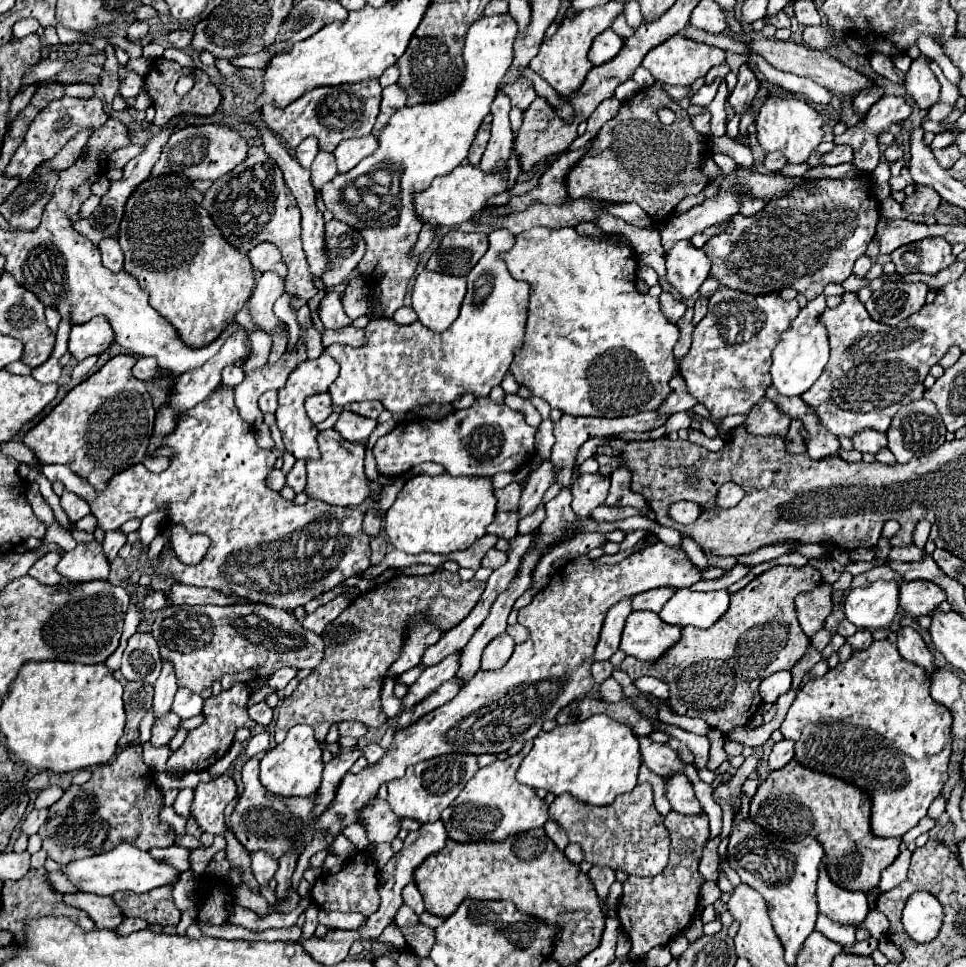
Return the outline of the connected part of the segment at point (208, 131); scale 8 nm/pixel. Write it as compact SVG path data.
M203 125L203 127L185 127L175 131L165 143L161 157L153 165L151 177L161 175L185 175L191 181L197 179L219 179L221 175L229 173L235 165L239 165L247 157L247 141L231 127L217 127L217 125Z

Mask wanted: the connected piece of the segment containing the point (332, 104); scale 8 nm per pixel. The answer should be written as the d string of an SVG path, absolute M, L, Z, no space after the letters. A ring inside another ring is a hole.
M369 79L365 83L353 83L353 85L317 87L305 93L301 99L287 105L285 109L265 105L261 117L267 123L267 127L271 127L289 149L295 149L303 139L313 135L319 139L319 149L331 153L341 141L371 133L375 119L379 115L379 103L381 103L381 85L377 79Z

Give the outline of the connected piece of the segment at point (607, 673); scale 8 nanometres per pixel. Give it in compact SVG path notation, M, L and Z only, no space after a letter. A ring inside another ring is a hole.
M599 661L599 663L593 663L593 679L595 679L595 683L597 685L601 685L605 679L609 679L611 677L611 673L613 673L613 665L609 663L609 661Z

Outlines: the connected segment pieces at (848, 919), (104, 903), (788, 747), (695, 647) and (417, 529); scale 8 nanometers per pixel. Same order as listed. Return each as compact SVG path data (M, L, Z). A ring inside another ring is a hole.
M825 867L819 869L819 881L817 881L817 903L819 913L827 915L835 923L861 927L869 913L867 897L861 891L845 891L829 881L829 875Z
M67 893L63 895L63 901L65 905L85 911L93 919L95 929L115 929L123 921L123 915L119 913L111 897L101 897L93 893Z
M783 739L783 741L779 741L779 743L773 745L771 755L769 755L769 769L771 771L785 767L793 759L793 745L795 743L787 741L787 739Z
M785 565L771 567L731 595L731 607L713 627L683 627L677 645L669 647L657 663L641 663L635 657L625 657L619 669L633 681L643 675L665 681L669 687L671 711L699 717L709 727L729 733L733 727L745 725L759 709L759 683L775 671L791 669L805 655L811 641L797 623L793 599L819 583L821 573L809 565L799 569Z
M417 475L409 479L397 495L397 501L385 513L385 533L395 549L419 555L419 553L441 553L447 555L451 551L471 547L479 537L487 533L487 525L493 521L495 513L495 497L491 489L489 477L451 477L451 475Z

